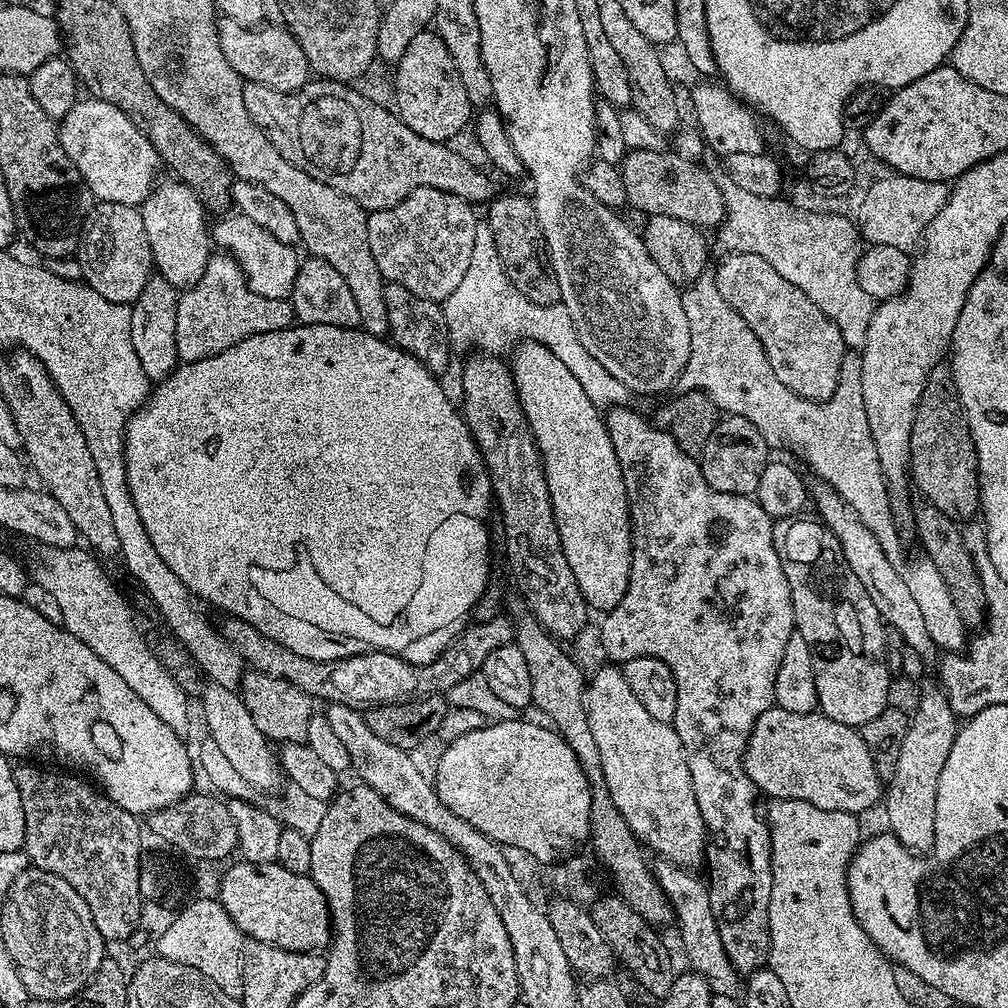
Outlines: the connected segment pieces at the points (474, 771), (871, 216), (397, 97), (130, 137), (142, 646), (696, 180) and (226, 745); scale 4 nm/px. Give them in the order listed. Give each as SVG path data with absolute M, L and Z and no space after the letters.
M519 718L512 721L502 721L500 723L489 723L478 730L470 730L470 734L462 734L462 738L454 738L443 745L444 753L440 756L440 761L436 764L436 776L434 775L434 787L438 798L458 818L470 822L482 834L486 834L497 844L505 849L517 848L520 852L525 852L528 856L533 856L540 864L555 865L557 862L570 857L580 847L587 845L590 840L592 830L592 785L587 774L582 770L574 750L565 742L564 737L559 732L545 725L530 725L524 719Z
M887 175L874 181L860 200L860 232L869 245L898 246L898 250L911 253L923 241L929 222L948 201L950 188L943 180Z
M435 31L414 34L410 46L406 46L406 54L395 61L394 108L403 124L427 140L452 142L467 124L469 127L474 109L466 98L466 86L462 86L462 78L458 78L458 66L454 66L446 42L442 42Z
M95 98L87 99L77 99L73 108L59 121L60 141L62 150L66 150L66 158L74 162L81 180L97 201L133 206L143 204L157 183L156 171L161 171L162 168L160 156L146 138L146 134L142 134L142 130L138 130L138 126L134 126L134 122L130 122L130 118L126 118L126 114L118 110L118 106L110 106L110 102L102 102Z
M73 546L70 548L35 549L32 564L36 567L34 582L44 591L54 594L58 606L62 609L62 626L74 638L78 638L106 666L110 666L170 726L170 730L184 734L188 728L188 704L190 698L174 682L172 675L164 669L164 663L152 652L152 645L140 637L136 629L136 620L124 601L124 596L112 585L110 577L104 573L105 565L87 547Z
M631 149L619 165L622 174L622 182L626 182L626 196L628 204L644 212L645 217L669 216L670 218L682 218L682 222L690 222L701 230L715 230L724 223L726 205L723 196L715 184L715 178L711 171L707 172L700 164L679 156L676 152L666 152L661 149Z
M208 682L203 685L198 703L204 711L204 724L208 727L207 739L214 746L218 746L218 750L222 750L222 755L230 766L234 766L238 778L246 778L249 789L279 793L280 782L283 783L284 776L277 753L262 734L262 730L258 730L254 718L250 718L250 710L246 710L239 691Z

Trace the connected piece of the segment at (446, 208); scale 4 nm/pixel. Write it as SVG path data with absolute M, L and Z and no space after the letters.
M419 188L402 198L398 206L371 213L368 217L370 254L374 254L374 262L378 262L381 277L389 284L406 286L406 290L427 300L442 302L454 294L458 282L462 282L466 269L470 267L470 253L474 250L474 234L478 223L475 211L477 209L469 201L455 196L453 192Z

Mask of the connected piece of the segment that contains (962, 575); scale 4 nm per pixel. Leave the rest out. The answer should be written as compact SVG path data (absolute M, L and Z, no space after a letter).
M920 502L914 508L914 533L920 538L920 544L924 547L923 555L934 566L938 566L938 574L942 574L942 582L946 590L950 590L950 598L965 625L979 625L986 612L984 602L984 587L980 581L980 575L976 569L974 558L964 541L964 533L961 525L950 519L942 510L938 510L933 504Z

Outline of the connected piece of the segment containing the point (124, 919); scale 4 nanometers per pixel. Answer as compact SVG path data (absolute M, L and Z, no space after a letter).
M32 762L15 765L18 794L22 794L22 814L26 814L23 851L28 853L31 867L46 870L74 886L82 902L90 906L90 918L94 918L94 926L98 926L98 934L102 934L104 941L124 940L135 930L140 920L141 821L122 810L122 806L115 804L87 779L60 770L43 772L40 768L43 767Z

